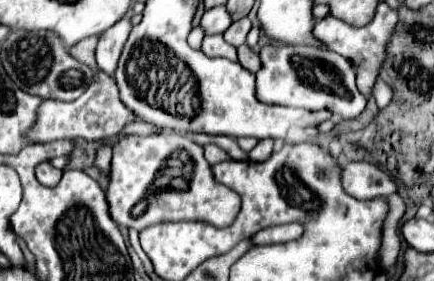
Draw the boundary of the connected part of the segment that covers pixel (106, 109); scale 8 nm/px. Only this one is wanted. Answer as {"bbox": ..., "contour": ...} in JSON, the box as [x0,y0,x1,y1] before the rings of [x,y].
{"bbox":[25,68,135,144],"contour":[[[97,68],[93,84],[85,90],[85,94],[81,98],[77,98],[73,102],[43,100],[39,106],[35,126],[31,126],[31,130],[27,130],[25,136],[27,136],[27,140],[39,142],[39,144],[61,140],[61,138],[75,138],[75,140],[85,138],[85,140],[97,140],[97,142],[103,142],[103,140],[115,142],[121,128],[131,120],[135,120],[135,116],[119,100],[119,90],[117,90],[115,80]]]}

